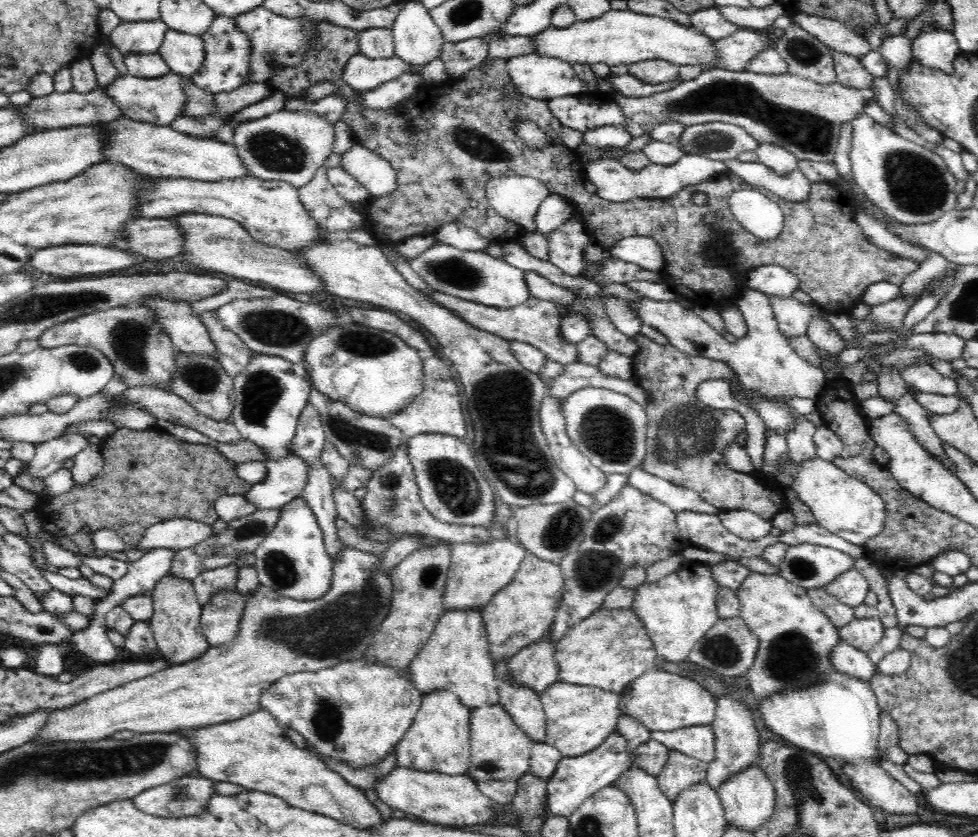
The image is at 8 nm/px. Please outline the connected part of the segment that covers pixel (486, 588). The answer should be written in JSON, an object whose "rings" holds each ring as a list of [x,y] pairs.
{"rings":[[[509,535],[483,543],[463,542],[451,546],[451,564],[444,586],[444,607],[448,610],[483,610],[491,598],[516,576],[527,550]]]}

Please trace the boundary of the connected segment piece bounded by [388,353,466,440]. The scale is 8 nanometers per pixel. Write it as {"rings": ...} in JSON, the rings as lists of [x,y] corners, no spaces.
{"rings":[[[435,354],[424,357],[424,390],[416,396],[416,400],[400,412],[390,415],[388,420],[399,428],[406,438],[420,433],[449,434],[464,439],[466,422],[462,417],[462,402],[458,395],[456,382],[452,380],[449,364]]]}

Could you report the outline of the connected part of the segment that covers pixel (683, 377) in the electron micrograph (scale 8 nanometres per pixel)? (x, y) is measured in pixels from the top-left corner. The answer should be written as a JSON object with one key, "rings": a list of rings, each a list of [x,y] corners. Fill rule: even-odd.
{"rings":[[[641,334],[633,340],[639,347],[638,354],[633,357],[635,380],[640,386],[643,386],[649,397],[649,404],[645,409],[648,419],[647,451],[644,463],[641,465],[644,471],[664,478],[664,480],[681,486],[685,490],[689,488],[697,492],[702,500],[720,511],[749,510],[764,520],[772,520],[779,511],[786,510],[788,504],[784,491],[778,492],[774,487],[766,485],[765,480],[756,474],[743,474],[736,472],[736,470],[730,470],[724,461],[726,446],[732,444],[736,440],[736,436],[746,428],[745,418],[736,410],[710,409],[697,398],[699,384],[706,380],[726,380],[730,383],[733,392],[734,390],[742,390],[743,386],[738,374],[724,362],[682,353],[672,344],[662,346],[662,344],[656,344],[654,340]]]}

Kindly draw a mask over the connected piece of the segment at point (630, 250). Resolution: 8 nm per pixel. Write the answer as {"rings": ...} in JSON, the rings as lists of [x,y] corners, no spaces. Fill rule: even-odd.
{"rings":[[[628,237],[611,246],[611,253],[646,270],[661,272],[665,264],[660,245],[650,237]]]}

